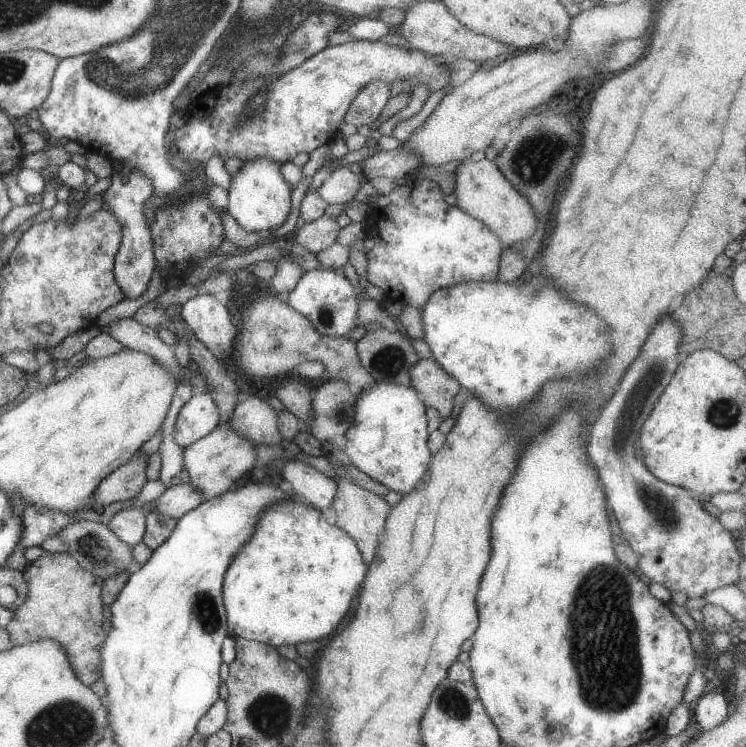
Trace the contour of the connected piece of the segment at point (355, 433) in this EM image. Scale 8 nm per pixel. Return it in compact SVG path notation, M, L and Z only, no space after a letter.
M375 381L372 386L362 389L356 400L354 422L345 434L347 442L344 455L347 460L372 480L376 480L395 493L406 495L416 490L418 484L424 480L433 455L428 448L430 432L426 409L417 390L412 386Z

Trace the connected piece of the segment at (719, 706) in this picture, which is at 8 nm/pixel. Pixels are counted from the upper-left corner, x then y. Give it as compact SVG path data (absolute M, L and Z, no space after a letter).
M708 692L694 704L692 714L704 731L712 730L728 718L728 700L723 693Z

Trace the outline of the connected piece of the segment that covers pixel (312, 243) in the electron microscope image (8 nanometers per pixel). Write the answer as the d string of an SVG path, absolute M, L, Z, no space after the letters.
M324 214L314 222L305 223L294 236L294 240L306 250L317 254L336 243L340 229L338 218Z

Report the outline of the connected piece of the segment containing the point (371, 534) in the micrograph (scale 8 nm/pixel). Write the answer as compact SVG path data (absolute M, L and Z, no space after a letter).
M338 476L335 481L338 484L336 498L333 502L334 512L336 512L336 525L341 527L356 542L364 562L370 564L376 556L376 548L378 548L378 542L384 534L386 518L388 518L392 507L382 496L364 490L362 486L350 482L346 476Z

